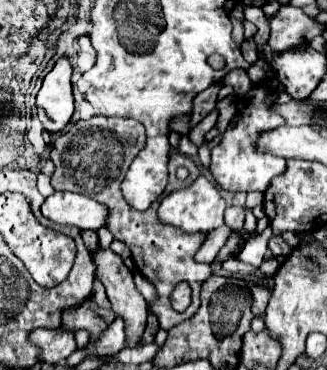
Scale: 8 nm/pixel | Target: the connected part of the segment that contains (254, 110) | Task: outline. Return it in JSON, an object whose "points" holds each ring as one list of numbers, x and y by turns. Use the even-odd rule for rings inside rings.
{"points":[[259,99,259,105,239,105,239,115,235,119,235,125,225,131,217,147,213,149,213,165,211,175,213,179,227,191,265,191,273,177,281,175,285,171,287,161,283,157,261,153,257,151,257,133,277,129,285,125,285,119,271,111,271,101]]}

